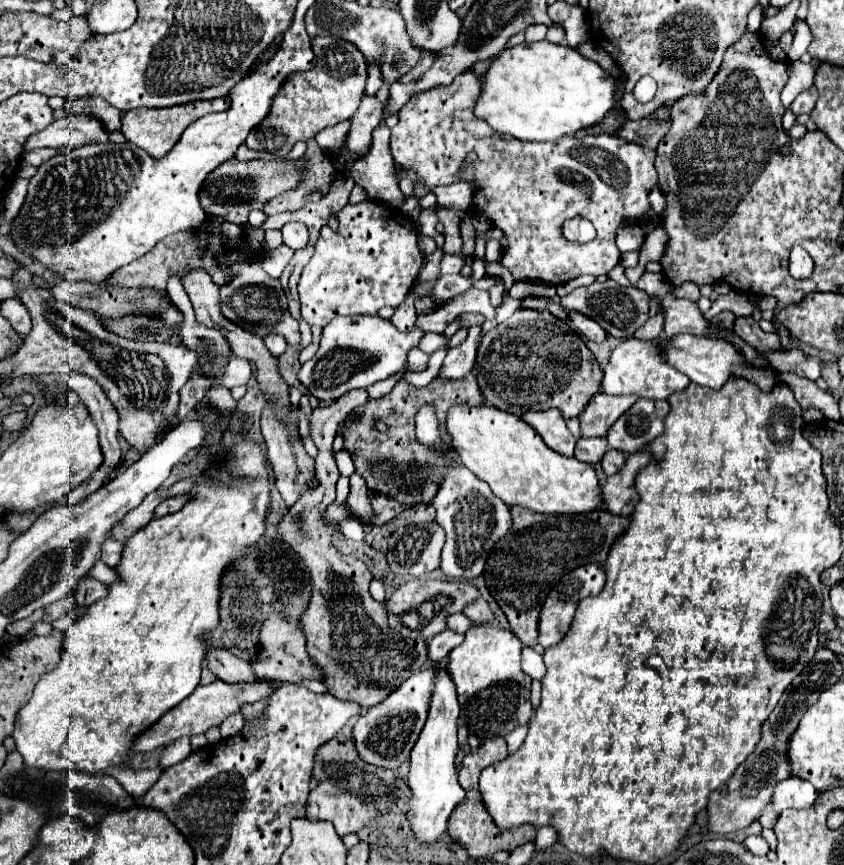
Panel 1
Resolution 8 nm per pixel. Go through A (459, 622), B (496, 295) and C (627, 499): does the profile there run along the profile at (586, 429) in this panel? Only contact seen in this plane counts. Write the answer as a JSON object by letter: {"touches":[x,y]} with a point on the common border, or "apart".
{"A":"apart","B":"apart","C":"apart"}

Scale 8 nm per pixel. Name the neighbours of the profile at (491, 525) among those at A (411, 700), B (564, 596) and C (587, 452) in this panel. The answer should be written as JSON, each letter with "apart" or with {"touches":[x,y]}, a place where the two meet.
{"A":"apart","B":"apart","C":"apart"}

